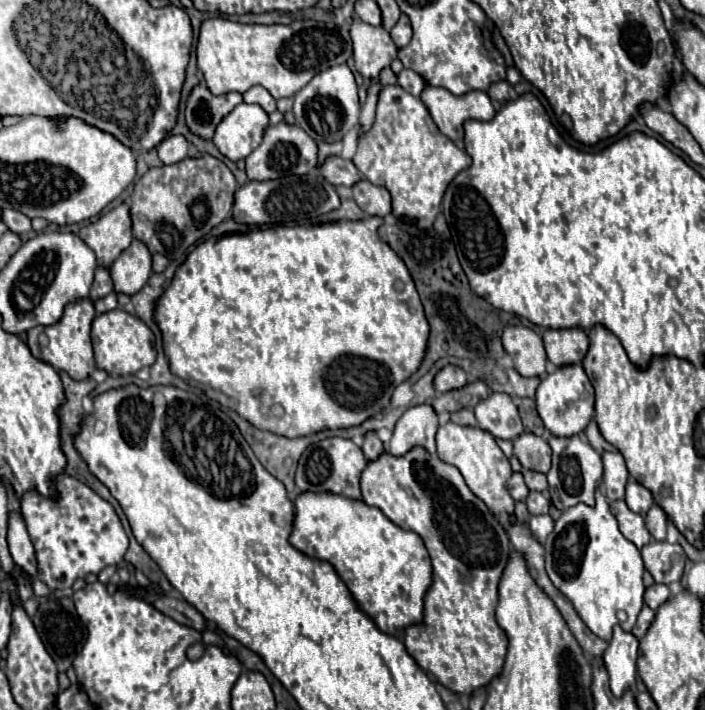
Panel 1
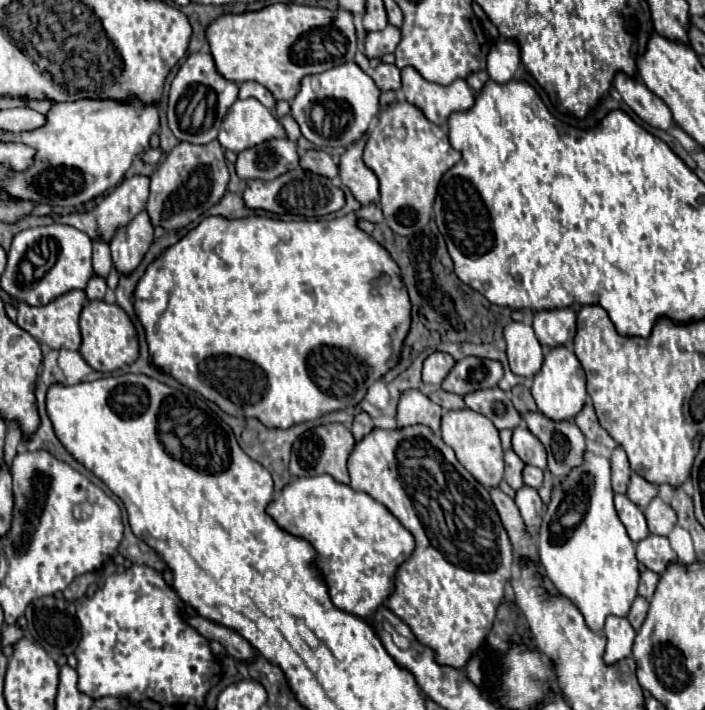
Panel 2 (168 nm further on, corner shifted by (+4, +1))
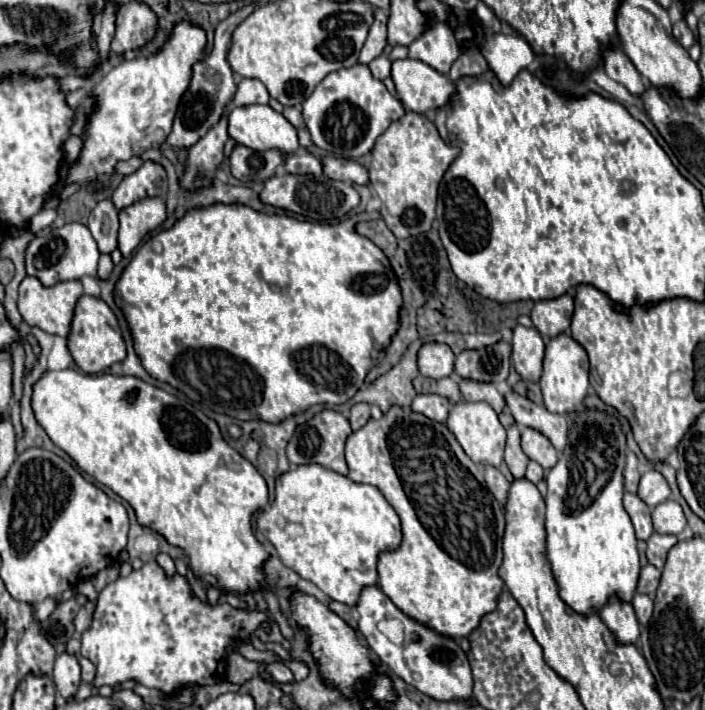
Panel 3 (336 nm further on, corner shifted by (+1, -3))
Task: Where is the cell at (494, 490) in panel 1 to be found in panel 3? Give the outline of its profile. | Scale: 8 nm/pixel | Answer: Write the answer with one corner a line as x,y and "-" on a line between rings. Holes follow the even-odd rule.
468,401
454,403
448,417
448,429
456,435
462,449
474,463
500,467
502,455
504,455
504,443
506,443
506,429
498,421
498,413
488,403
482,403
482,401
480,403
468,403

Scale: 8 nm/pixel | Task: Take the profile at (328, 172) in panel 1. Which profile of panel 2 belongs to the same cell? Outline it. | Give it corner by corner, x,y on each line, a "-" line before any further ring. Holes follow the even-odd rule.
307,151
301,157
301,165
303,165
303,169
307,169
311,173
317,173
317,175
323,175
329,179
339,175
339,165
325,151

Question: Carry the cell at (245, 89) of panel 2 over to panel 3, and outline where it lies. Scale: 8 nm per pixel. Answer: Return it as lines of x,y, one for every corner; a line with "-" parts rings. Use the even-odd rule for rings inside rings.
240,79
234,95
234,105
250,105
250,103
268,103
270,95
262,81
258,79

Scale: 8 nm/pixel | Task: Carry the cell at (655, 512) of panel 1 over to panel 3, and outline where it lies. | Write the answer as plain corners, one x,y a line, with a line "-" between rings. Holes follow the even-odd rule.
668,499
668,501
660,503
658,507
654,507
652,521
654,521
654,531
658,531
658,533
680,535
686,527
684,511
674,499

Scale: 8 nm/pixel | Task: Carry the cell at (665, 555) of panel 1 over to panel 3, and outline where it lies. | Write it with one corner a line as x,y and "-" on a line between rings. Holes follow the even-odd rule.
652,533
650,539
648,539
648,549
646,549
648,561
650,561
654,567
662,569
664,563
666,563
666,555
668,555
668,551
676,545
676,541
678,541
678,539
676,539
674,535

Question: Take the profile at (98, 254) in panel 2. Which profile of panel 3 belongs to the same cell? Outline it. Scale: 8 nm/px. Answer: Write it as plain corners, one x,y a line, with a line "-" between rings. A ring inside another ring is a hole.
102,199
92,209
88,229
96,239
100,253
112,253
118,247
118,209
112,199

